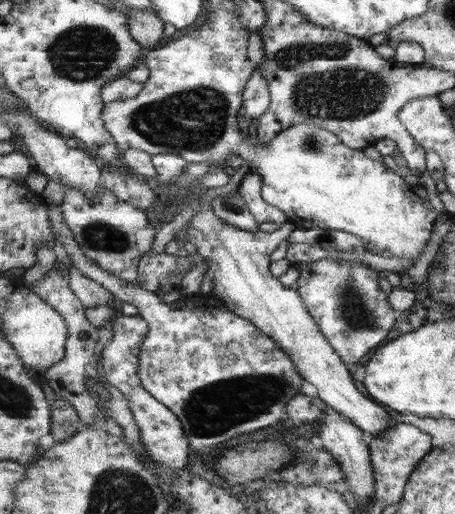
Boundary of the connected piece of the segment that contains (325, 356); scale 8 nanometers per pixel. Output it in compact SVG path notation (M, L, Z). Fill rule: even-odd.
M206 206L194 212L191 220L190 225L178 233L176 241L180 250L186 249L187 243L193 244L197 253L203 257L212 277L213 296L220 300L225 305L224 307L250 319L252 323L256 324L256 327L260 328L260 331L278 343L282 351L288 352L303 379L318 389L318 397L340 414L348 416L362 431L365 431L368 437L370 435L379 436L379 433L393 428L394 426L390 426L390 418L392 417L384 409L383 404L356 389L354 377L350 375L350 369L346 367L347 363L341 358L335 347L332 347L319 323L316 323L315 317L308 311L299 291L288 287L271 271L272 254L284 241L290 241L290 235L297 229L296 225L289 222L273 233L264 233L264 231L252 233L252 231L244 231L240 227L232 227L226 221L222 221L223 219L214 211L212 206Z

